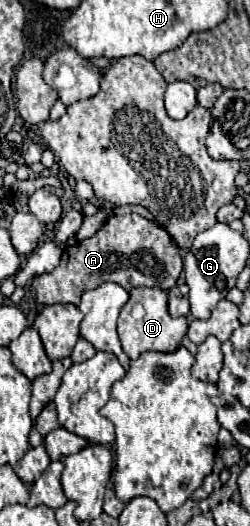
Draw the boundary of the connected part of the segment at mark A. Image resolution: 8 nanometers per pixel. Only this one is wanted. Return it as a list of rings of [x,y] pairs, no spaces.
[[[114,214],[102,224],[102,228],[94,236],[74,246],[68,246],[62,252],[60,264],[52,272],[36,276],[32,280],[32,288],[40,304],[78,304],[82,292],[96,288],[98,284],[104,284],[104,282],[116,282],[126,290],[136,288],[136,286],[158,286],[158,288],[170,290],[178,282],[180,274],[182,274],[182,258],[170,234],[162,226],[158,226],[156,222],[140,214]]]

